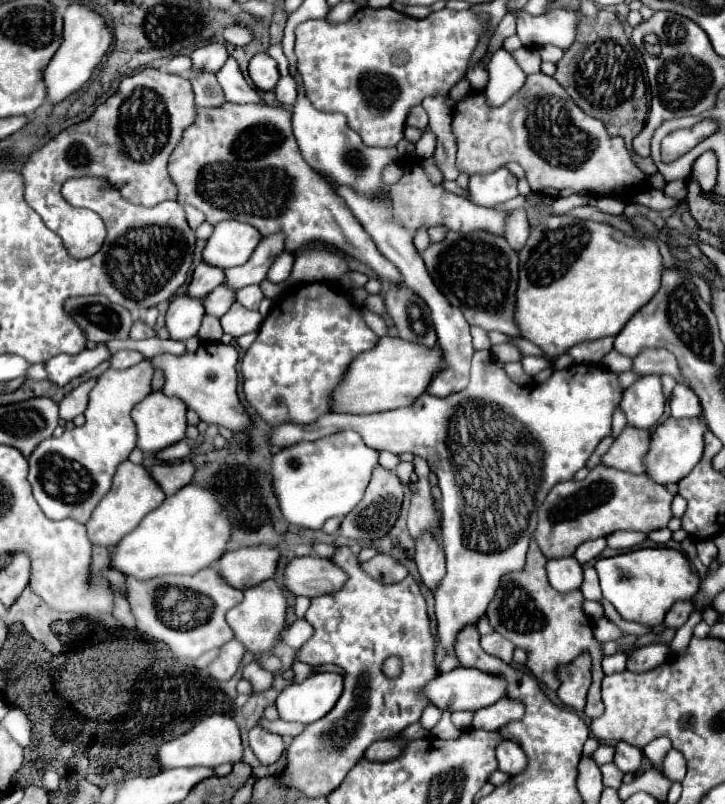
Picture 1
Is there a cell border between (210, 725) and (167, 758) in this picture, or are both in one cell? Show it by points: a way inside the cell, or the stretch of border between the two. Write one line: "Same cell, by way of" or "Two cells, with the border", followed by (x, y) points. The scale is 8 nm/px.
Same cell, by way of (193, 749)

